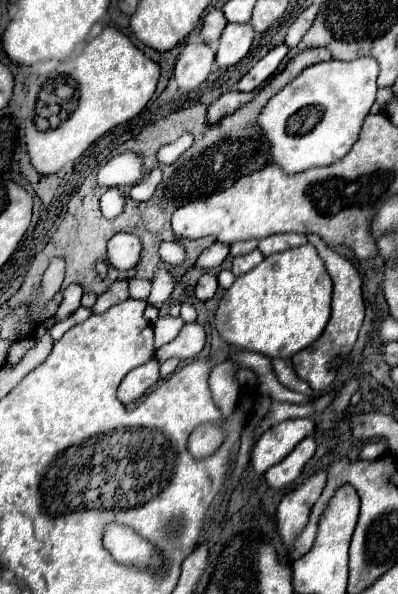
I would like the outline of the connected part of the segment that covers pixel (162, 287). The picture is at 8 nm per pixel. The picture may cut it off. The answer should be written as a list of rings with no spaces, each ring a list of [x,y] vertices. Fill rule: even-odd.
[[[158,270],[156,272],[156,278],[152,282],[152,292],[148,296],[148,304],[162,304],[168,300],[168,296],[172,294],[174,290],[174,278],[170,272],[166,270]]]

